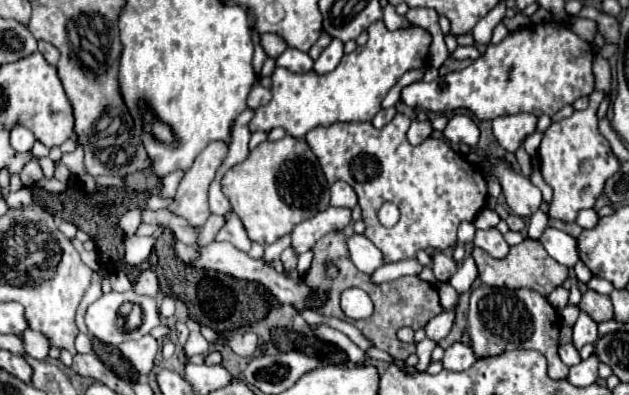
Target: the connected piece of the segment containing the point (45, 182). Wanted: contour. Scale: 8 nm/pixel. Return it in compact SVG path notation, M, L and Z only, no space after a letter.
M55 177L52 179L43 178L36 183L36 186L48 189L48 191L52 191L52 193L62 193L62 191L67 188L67 182L59 181Z

